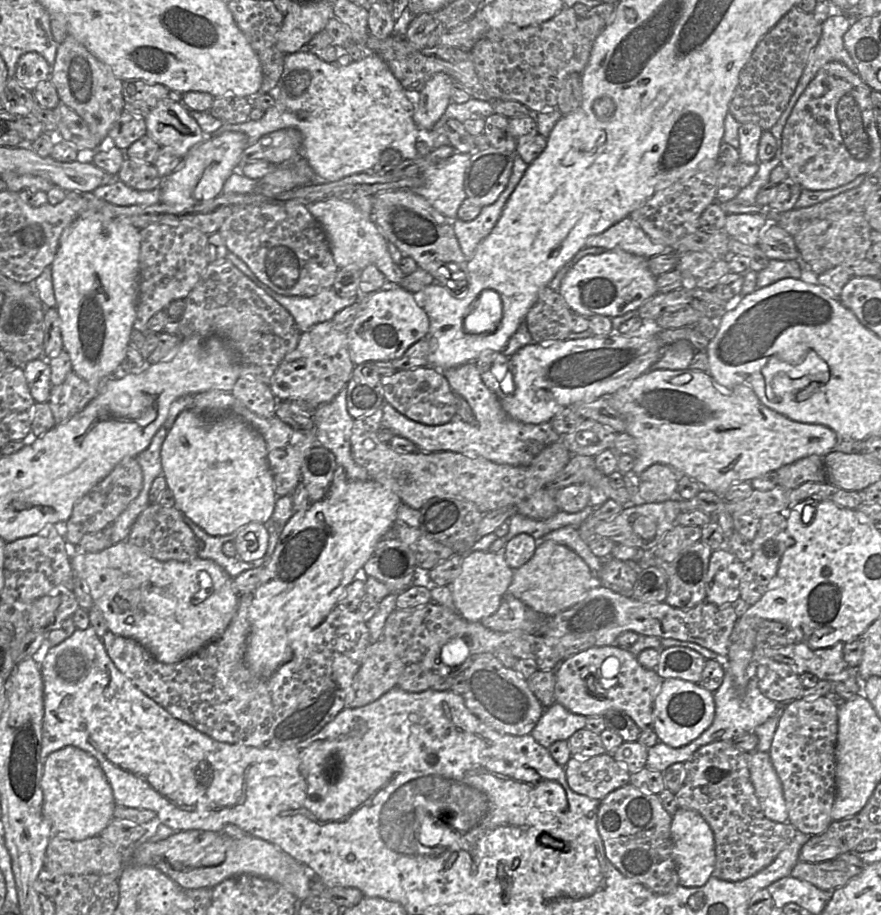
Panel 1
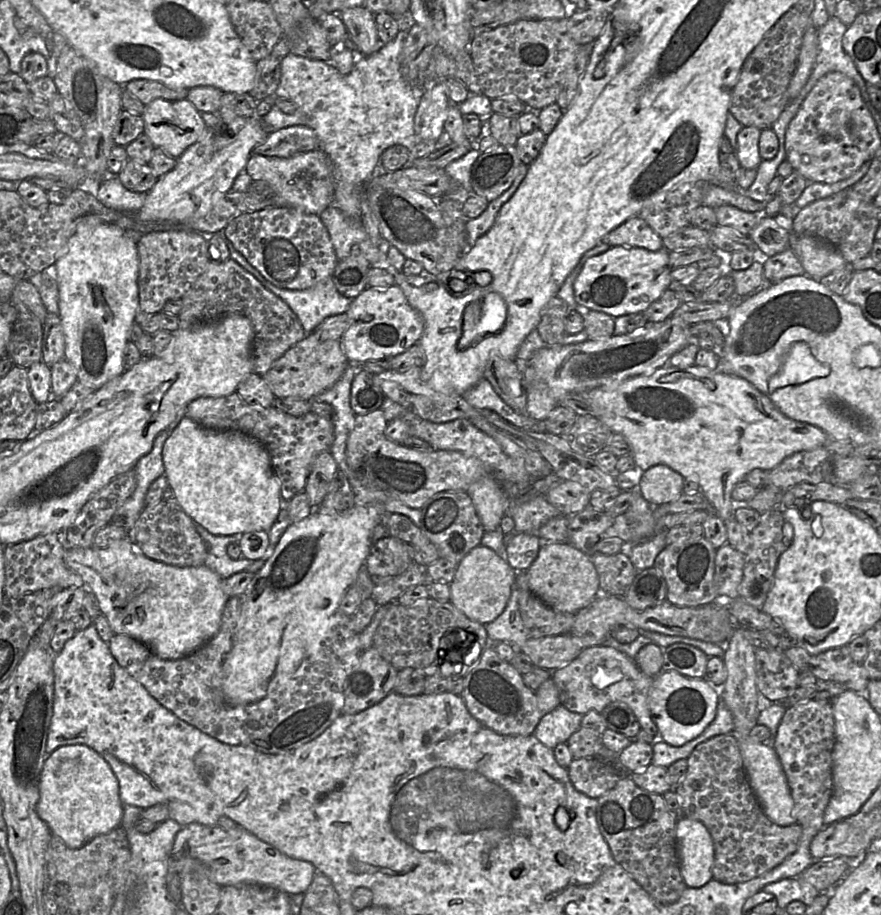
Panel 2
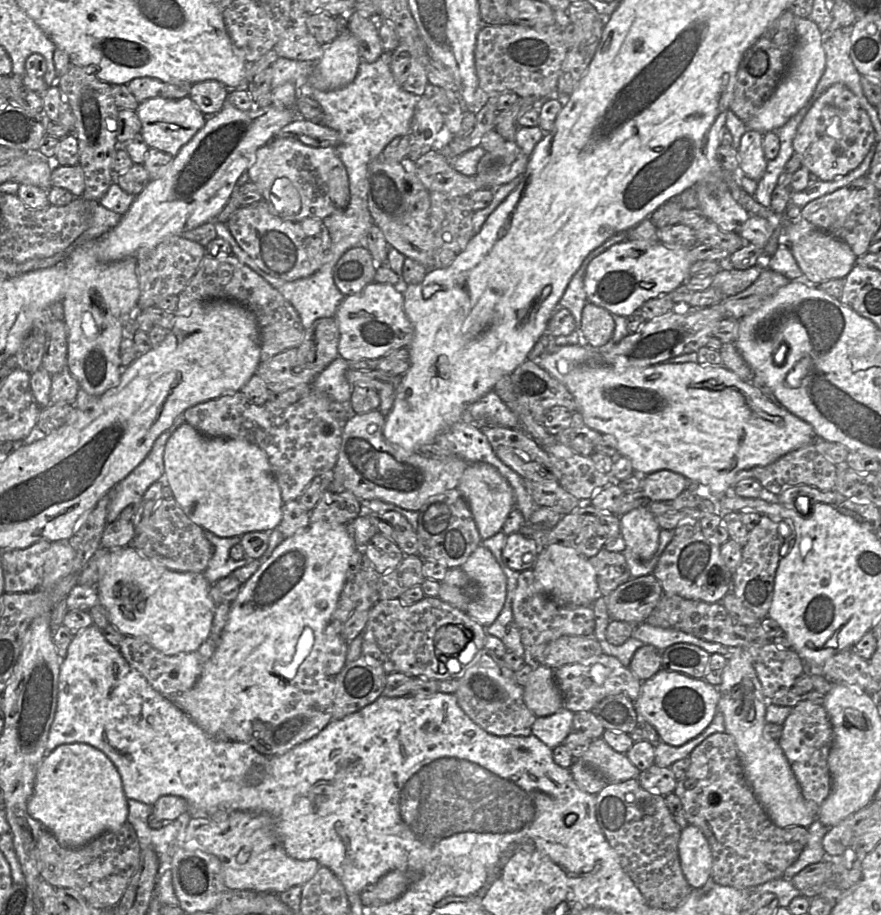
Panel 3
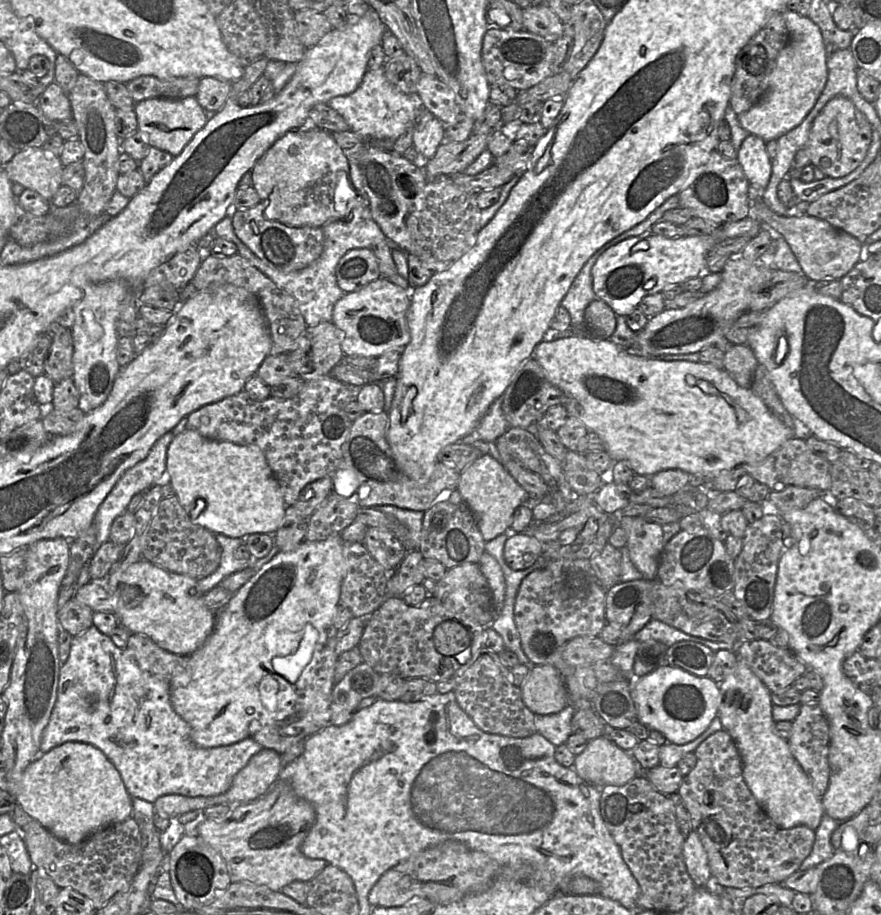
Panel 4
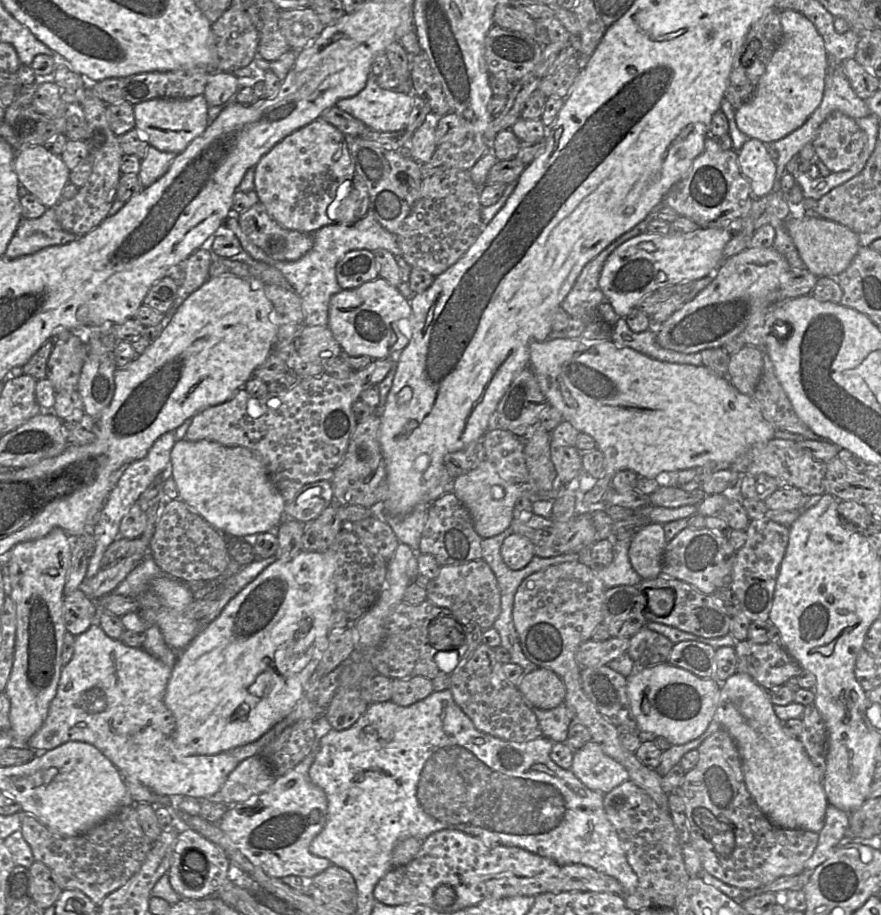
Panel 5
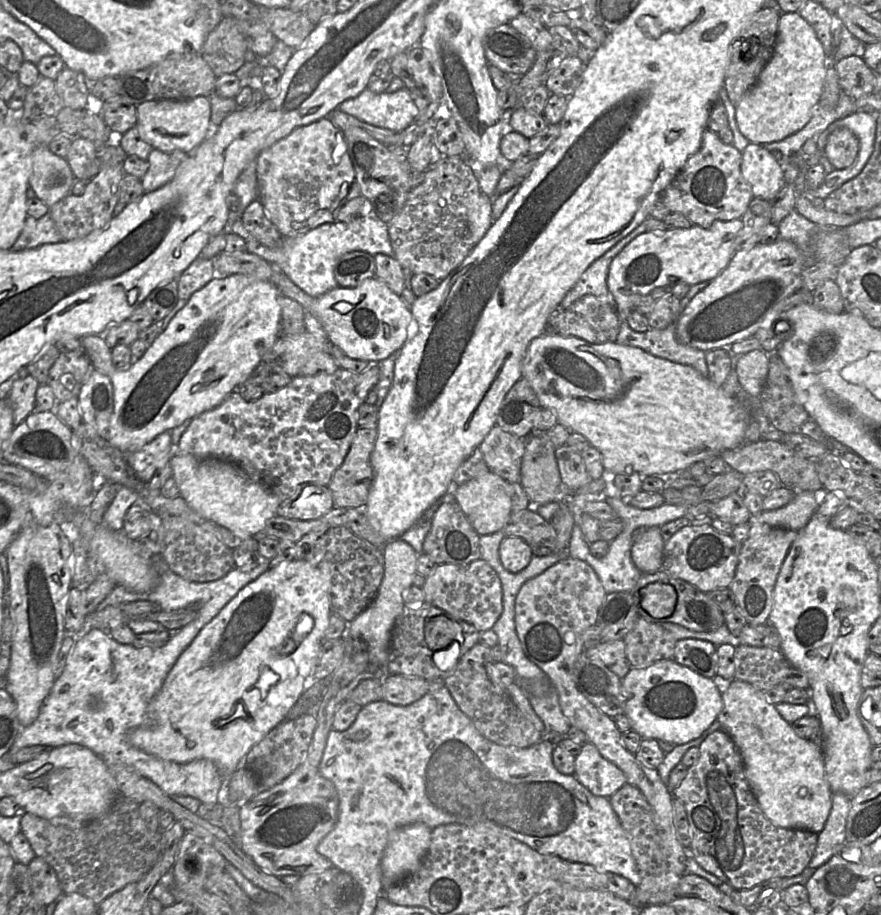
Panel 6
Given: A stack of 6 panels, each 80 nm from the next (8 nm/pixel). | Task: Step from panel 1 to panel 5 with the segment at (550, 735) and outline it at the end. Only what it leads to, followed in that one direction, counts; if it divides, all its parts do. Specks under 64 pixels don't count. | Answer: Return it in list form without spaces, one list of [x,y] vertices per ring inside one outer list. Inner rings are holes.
[[[564,703],[549,710],[533,708],[533,712],[538,720],[542,736],[554,743],[564,743],[569,738],[571,713]]]

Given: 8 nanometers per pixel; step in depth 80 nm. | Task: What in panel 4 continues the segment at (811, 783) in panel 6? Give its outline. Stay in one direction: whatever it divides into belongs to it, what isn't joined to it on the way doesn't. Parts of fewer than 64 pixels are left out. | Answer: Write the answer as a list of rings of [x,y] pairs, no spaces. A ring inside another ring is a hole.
[[[739,658],[732,671],[719,683],[719,690],[718,716],[723,729],[732,737],[738,749],[745,783],[763,811],[781,829],[806,826],[815,831],[825,814],[822,798],[814,793],[812,782],[793,756],[788,740],[778,736],[775,731],[776,722],[772,717],[772,693]]]

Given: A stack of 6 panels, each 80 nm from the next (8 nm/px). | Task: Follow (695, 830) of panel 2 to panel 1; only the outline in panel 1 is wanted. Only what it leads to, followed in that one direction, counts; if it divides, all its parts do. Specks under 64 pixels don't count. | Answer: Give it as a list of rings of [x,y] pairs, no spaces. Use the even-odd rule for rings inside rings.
[[[679,808],[672,815],[671,834],[679,884],[687,888],[703,886],[715,867],[715,844],[710,826],[697,811]]]

